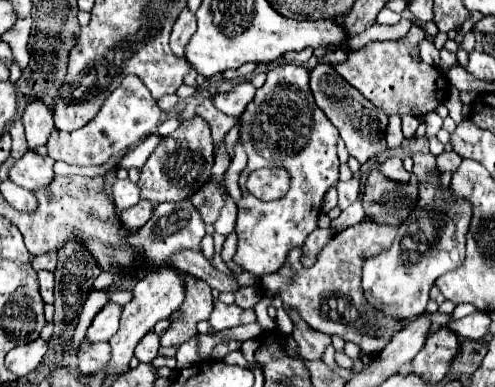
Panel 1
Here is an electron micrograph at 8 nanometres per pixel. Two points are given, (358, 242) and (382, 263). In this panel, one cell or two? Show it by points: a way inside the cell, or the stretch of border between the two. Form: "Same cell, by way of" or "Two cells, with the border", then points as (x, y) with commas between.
Two cells, with the border (398, 227), (395, 241), (391, 248), (386, 252), (377, 254), (377, 256), (371, 256), (364, 263), (362, 269), (362, 289), (367, 300)

